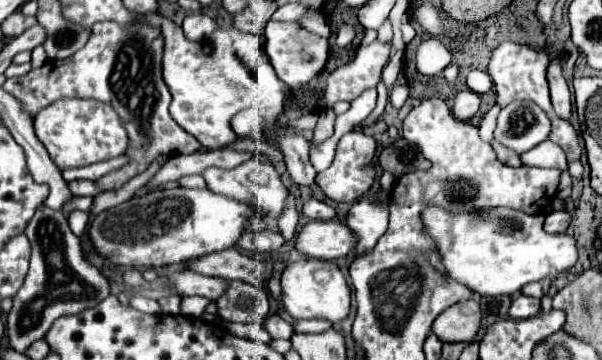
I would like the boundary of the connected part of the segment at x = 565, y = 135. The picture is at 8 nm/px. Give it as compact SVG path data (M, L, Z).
M558 116L552 118L552 132L550 132L550 140L556 142L568 156L568 160L578 160L580 158L580 144L578 144L578 136L572 128L572 124L568 120L562 120Z

